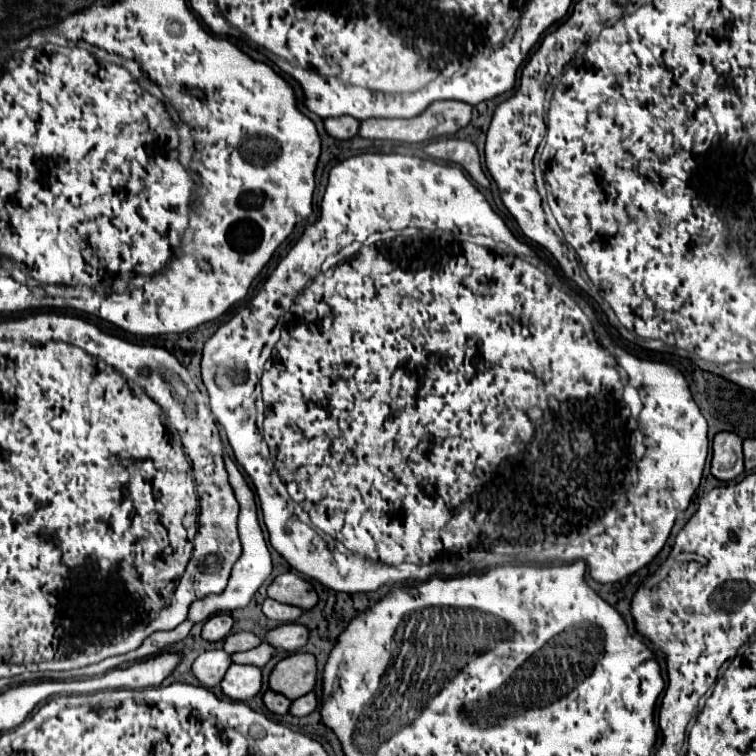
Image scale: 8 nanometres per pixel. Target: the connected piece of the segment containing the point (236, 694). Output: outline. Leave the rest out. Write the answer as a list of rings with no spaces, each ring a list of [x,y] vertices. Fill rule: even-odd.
[[[231,665],[227,675],[223,677],[221,689],[227,697],[231,699],[239,699],[239,701],[247,701],[253,699],[259,691],[261,691],[261,683],[263,683],[263,675],[261,669],[255,665]]]

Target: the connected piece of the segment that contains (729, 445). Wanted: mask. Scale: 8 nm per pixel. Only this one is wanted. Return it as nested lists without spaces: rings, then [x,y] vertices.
[[[719,431],[713,439],[711,473],[721,481],[733,481],[743,473],[741,437],[731,431]]]

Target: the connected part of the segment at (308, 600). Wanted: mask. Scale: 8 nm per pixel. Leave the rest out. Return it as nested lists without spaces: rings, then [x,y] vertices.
[[[285,573],[275,577],[275,581],[269,585],[267,595],[275,601],[283,601],[301,609],[311,609],[317,605],[317,593],[309,581],[295,573]]]

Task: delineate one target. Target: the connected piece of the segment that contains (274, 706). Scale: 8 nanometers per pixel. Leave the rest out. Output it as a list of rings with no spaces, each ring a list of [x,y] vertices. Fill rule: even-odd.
[[[269,689],[269,691],[265,691],[263,701],[265,701],[267,709],[273,711],[273,713],[277,713],[277,715],[285,715],[285,713],[289,713],[291,699],[287,699],[285,695],[279,695],[279,693],[275,693],[275,691]]]

